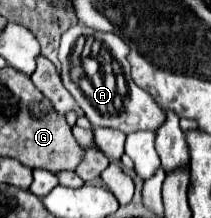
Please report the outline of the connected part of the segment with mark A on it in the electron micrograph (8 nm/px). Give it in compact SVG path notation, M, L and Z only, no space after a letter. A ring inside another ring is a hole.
M75 25L69 27L63 37L61 37L61 47L59 47L59 61L61 61L61 81L65 85L65 89L73 95L75 103L85 111L85 117L93 123L93 127L111 127L111 129L119 129L125 135L135 133L135 131L153 131L157 133L157 129L165 123L165 113L161 111L161 107L157 107L157 103L153 103L153 97L149 93L145 93L141 87L137 87L131 79L129 73L129 47L123 43L121 37L113 35L113 33L103 33L103 31L95 31L89 29L85 25ZM85 61L91 61L91 73L85 71Z

